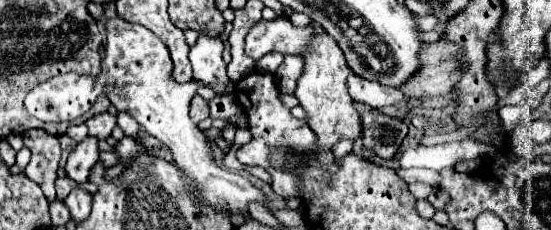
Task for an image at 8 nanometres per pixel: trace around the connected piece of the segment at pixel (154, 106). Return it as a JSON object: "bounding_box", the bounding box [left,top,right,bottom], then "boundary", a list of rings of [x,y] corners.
{"bounding_box":[27,18,265,214],"boundary":[[[123,18],[105,20],[105,54],[101,60],[101,72],[97,76],[83,76],[69,72],[67,76],[55,76],[35,86],[27,94],[27,110],[31,116],[43,122],[67,122],[89,112],[99,96],[107,96],[117,112],[131,114],[151,136],[169,146],[181,172],[201,190],[193,190],[205,204],[225,206],[227,214],[239,210],[243,214],[251,202],[263,202],[265,196],[249,180],[229,172],[211,158],[213,144],[203,136],[195,122],[189,118],[189,102],[197,94],[199,84],[179,84],[173,80],[173,62],[167,46],[151,34],[145,26],[127,22]]]}

